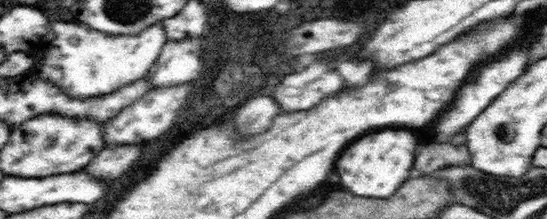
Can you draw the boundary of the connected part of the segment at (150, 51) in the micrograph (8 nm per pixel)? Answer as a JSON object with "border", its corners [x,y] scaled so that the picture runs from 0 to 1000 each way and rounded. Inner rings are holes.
{"border":[[[99,96],[80,169],[80,269],[73,260],[66,342],[101,379],[132,443],[194,434],[267,352],[305,187],[298,100],[285,100],[254,155],[205,160],[165,137],[150,105],[128,114],[121,96]]]}

